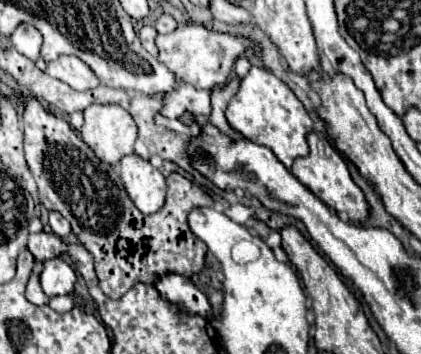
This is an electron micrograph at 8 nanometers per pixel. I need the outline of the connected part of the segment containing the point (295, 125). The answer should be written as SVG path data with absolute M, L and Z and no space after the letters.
M252 66L248 76L242 78L240 90L226 106L226 120L244 138L268 146L286 168L290 168L296 158L308 154L306 134L312 130L312 120L294 92L266 68Z

